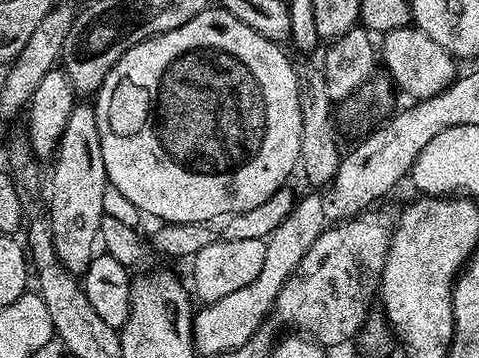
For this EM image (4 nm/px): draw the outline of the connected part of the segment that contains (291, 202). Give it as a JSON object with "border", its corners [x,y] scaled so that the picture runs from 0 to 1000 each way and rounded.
{"border":[[[599,522],[578,531],[570,545],[562,545],[562,556],[553,556],[553,567],[537,578],[520,578],[520,589],[445,601],[445,612],[411,612],[411,623],[334,626],[330,631],[334,640],[313,656],[313,682],[332,707],[336,701],[357,718],[399,723],[411,701],[422,701],[436,679],[461,679],[486,668],[555,668],[572,640],[587,634],[587,623],[595,623],[595,612],[616,578],[618,542],[608,542],[603,531],[605,525]]]}

